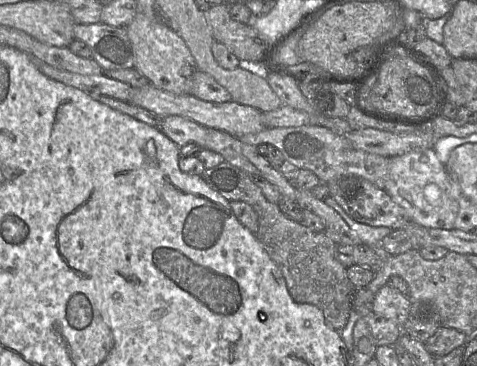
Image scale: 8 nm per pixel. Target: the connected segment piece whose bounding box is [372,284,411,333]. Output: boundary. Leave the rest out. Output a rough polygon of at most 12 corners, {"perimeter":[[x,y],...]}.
{"perimeter":[[385,284],[372,311],[394,322],[403,333],[411,300]]}

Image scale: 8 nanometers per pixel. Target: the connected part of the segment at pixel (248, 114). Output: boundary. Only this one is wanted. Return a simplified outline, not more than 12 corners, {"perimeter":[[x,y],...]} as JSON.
{"perimeter":[[151,84],[130,103],[157,117],[193,120],[237,138],[265,129],[262,112],[234,101],[204,101]]}

